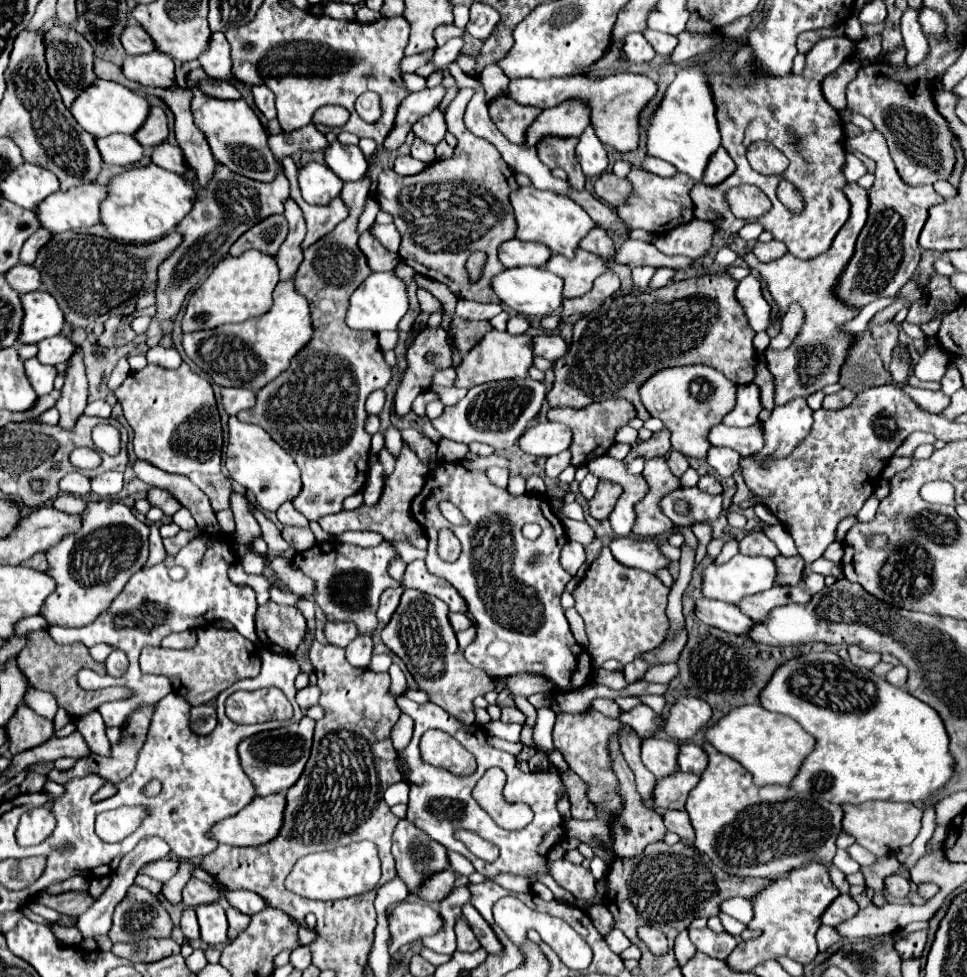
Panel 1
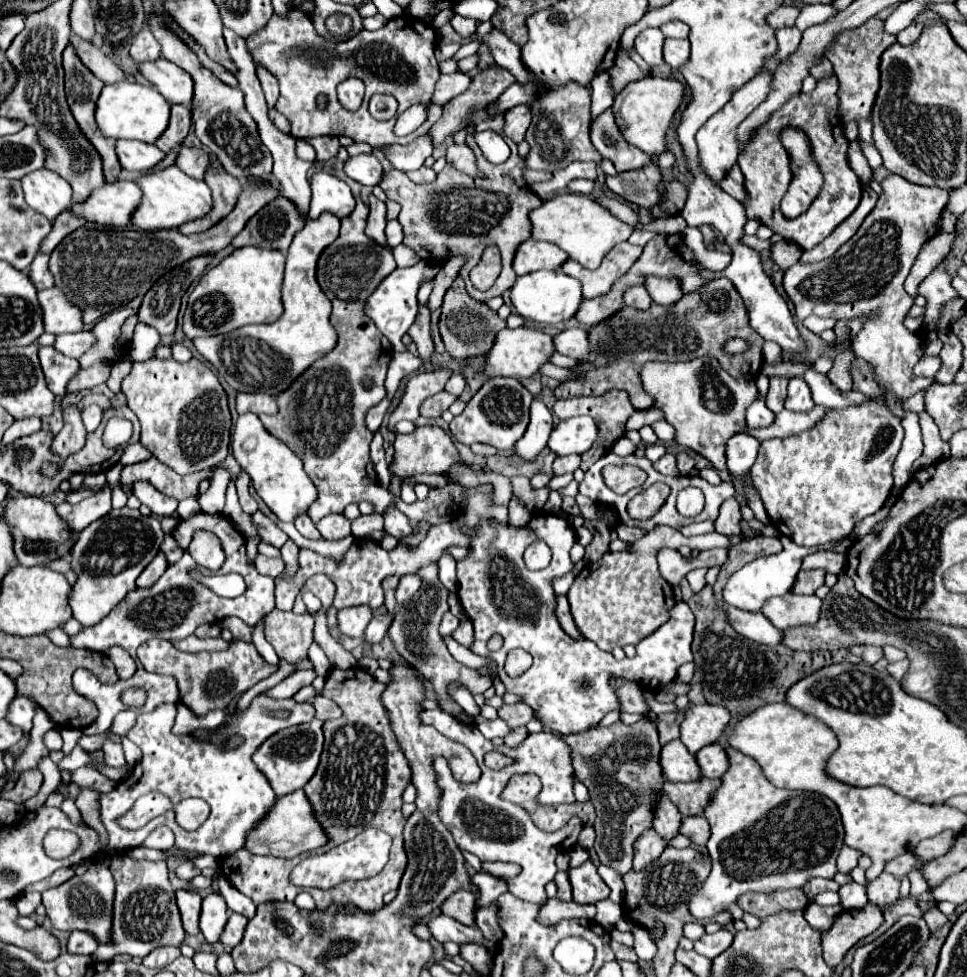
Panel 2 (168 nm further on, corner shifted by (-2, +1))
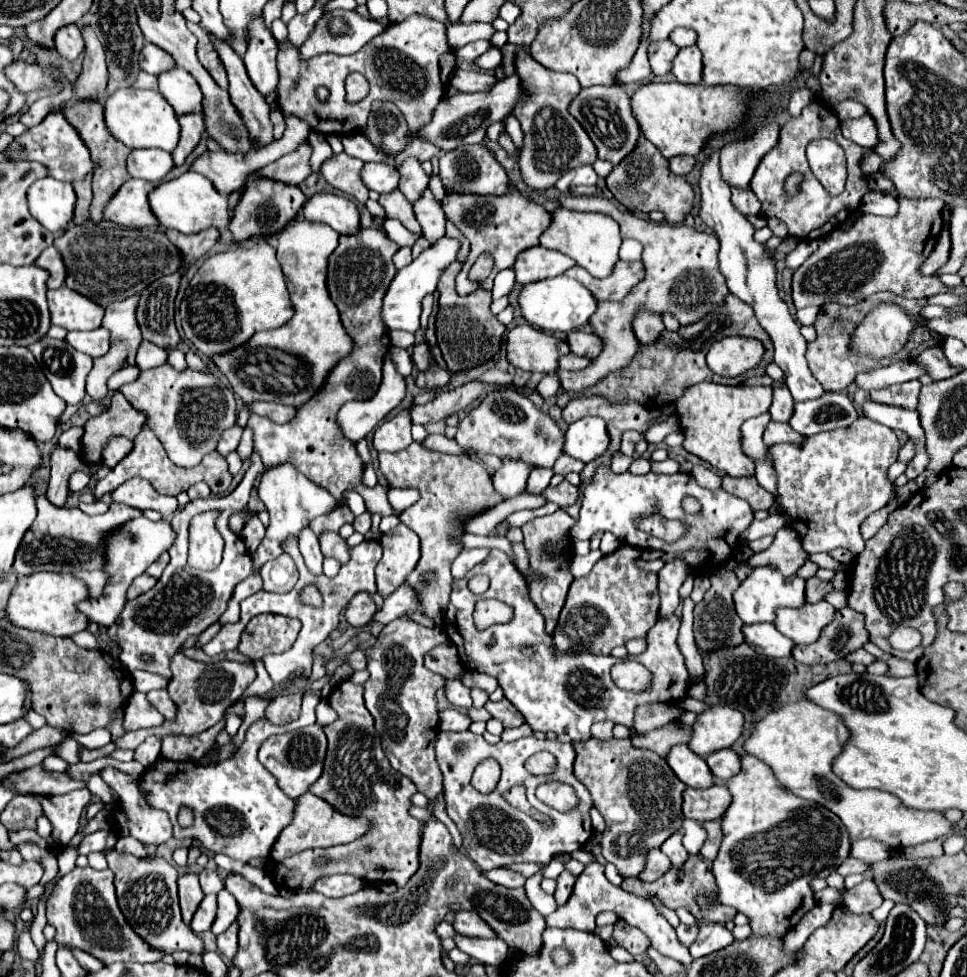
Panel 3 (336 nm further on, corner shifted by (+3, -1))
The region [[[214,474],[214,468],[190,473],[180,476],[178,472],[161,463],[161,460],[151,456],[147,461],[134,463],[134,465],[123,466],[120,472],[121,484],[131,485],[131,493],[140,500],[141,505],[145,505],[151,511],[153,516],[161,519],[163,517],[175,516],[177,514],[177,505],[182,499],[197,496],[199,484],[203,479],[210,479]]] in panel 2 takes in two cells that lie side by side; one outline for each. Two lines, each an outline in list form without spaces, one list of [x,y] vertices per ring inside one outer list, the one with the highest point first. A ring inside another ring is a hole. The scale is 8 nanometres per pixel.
[[[151,456],[145,462],[123,466],[120,472],[120,482],[127,485],[138,481],[151,483],[155,490],[180,502],[182,499],[197,496],[201,481],[209,480],[213,474],[214,468],[209,468],[180,476],[178,472],[162,464],[161,460]]]
[[[138,481],[131,486],[131,493],[140,500],[141,505],[145,505],[152,511],[153,516],[161,519],[177,514],[179,501],[166,494],[162,494],[161,491],[155,490],[151,483]]]

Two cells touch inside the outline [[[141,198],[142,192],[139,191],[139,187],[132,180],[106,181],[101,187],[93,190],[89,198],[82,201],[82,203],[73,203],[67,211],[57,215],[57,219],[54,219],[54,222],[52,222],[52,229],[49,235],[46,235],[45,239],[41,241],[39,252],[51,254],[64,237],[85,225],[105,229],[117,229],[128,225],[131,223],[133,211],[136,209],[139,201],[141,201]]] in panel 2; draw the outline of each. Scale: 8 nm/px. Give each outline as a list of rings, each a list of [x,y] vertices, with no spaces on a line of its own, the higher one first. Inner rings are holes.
[[[132,180],[105,182],[90,193],[82,203],[73,203],[69,212],[81,216],[88,226],[117,229],[131,223],[142,192]]]
[[[67,209],[67,211],[57,215],[57,219],[54,219],[54,222],[52,222],[52,229],[49,235],[46,235],[45,239],[42,239],[39,252],[51,254],[64,237],[85,225],[87,225],[85,219],[81,219],[81,216],[73,215]]]

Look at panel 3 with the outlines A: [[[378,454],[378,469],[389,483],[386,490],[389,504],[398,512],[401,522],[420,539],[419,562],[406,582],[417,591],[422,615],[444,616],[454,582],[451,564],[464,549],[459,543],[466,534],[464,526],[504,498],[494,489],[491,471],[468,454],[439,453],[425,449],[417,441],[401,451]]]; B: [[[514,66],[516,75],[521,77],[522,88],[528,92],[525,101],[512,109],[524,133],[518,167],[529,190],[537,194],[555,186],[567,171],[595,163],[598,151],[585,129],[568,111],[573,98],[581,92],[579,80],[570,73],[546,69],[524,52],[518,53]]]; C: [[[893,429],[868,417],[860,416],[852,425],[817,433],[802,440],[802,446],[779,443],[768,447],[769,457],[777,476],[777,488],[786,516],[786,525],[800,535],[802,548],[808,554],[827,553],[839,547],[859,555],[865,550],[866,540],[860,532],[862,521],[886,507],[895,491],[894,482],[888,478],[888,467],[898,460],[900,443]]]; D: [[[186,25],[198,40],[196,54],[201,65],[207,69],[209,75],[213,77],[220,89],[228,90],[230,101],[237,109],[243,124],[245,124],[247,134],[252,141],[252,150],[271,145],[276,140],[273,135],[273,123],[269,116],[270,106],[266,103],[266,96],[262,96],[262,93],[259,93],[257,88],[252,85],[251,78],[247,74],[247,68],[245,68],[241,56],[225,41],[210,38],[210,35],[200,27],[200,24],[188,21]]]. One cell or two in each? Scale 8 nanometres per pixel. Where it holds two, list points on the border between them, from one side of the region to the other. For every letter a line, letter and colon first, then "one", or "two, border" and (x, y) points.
A: two, border (388, 488), (390, 486), (400, 488), (411, 486), (418, 490), (418, 498), (398, 513)
B: one
C: one
D: two, border (211, 38), (210, 40), (216, 49), (217, 56), (226, 72), (228, 89)

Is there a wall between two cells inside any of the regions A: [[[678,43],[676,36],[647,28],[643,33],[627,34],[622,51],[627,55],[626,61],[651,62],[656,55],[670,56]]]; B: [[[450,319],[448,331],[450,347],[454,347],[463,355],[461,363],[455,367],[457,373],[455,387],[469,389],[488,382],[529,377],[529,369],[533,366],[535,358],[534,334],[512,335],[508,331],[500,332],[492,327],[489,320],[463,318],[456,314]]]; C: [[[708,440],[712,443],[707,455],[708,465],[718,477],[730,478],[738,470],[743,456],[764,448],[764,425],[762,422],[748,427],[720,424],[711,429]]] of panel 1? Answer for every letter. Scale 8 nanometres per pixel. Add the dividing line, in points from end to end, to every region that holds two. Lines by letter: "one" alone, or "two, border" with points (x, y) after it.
A: two, border (643, 33), (649, 44), (657, 54)
B: two, border (494, 330), (489, 331), (469, 351), (462, 354)
C: two, border (712, 447), (714, 445), (732, 447), (742, 456)

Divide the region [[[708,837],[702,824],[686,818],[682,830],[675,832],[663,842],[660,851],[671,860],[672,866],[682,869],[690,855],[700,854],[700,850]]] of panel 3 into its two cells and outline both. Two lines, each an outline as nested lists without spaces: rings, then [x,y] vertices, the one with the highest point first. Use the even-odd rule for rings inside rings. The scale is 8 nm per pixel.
[[[686,818],[682,823],[682,845],[690,855],[700,854],[700,850],[708,837],[702,824]]]
[[[677,831],[667,841],[663,842],[660,848],[660,851],[669,857],[672,866],[678,870],[685,866],[685,862],[690,856],[690,853],[682,845],[682,837],[683,831]]]

